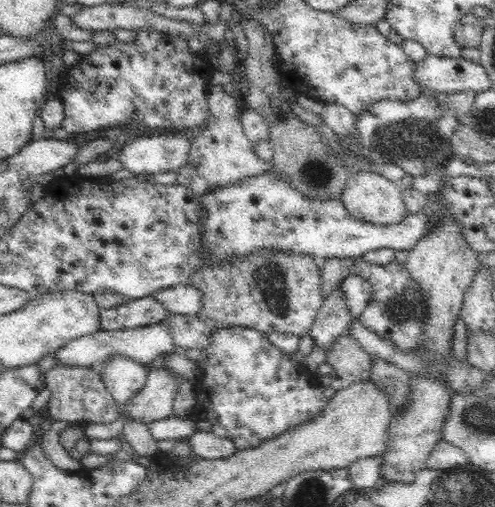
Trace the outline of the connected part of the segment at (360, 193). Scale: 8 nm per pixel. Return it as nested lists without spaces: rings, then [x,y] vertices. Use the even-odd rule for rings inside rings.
[[[360,171],[349,176],[345,187],[342,189],[341,200],[349,213],[359,220],[375,225],[393,225],[401,223],[408,214],[403,204],[402,188],[387,177],[375,172]]]

